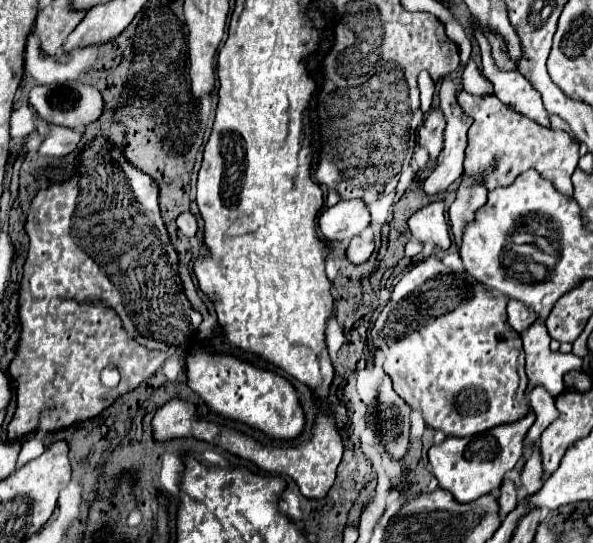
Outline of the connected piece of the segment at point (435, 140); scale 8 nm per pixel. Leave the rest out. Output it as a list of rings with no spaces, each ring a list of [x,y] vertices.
[[[432,108],[432,112],[418,130],[418,144],[428,150],[430,160],[436,160],[442,150],[442,132],[444,132],[444,116],[440,108]]]

